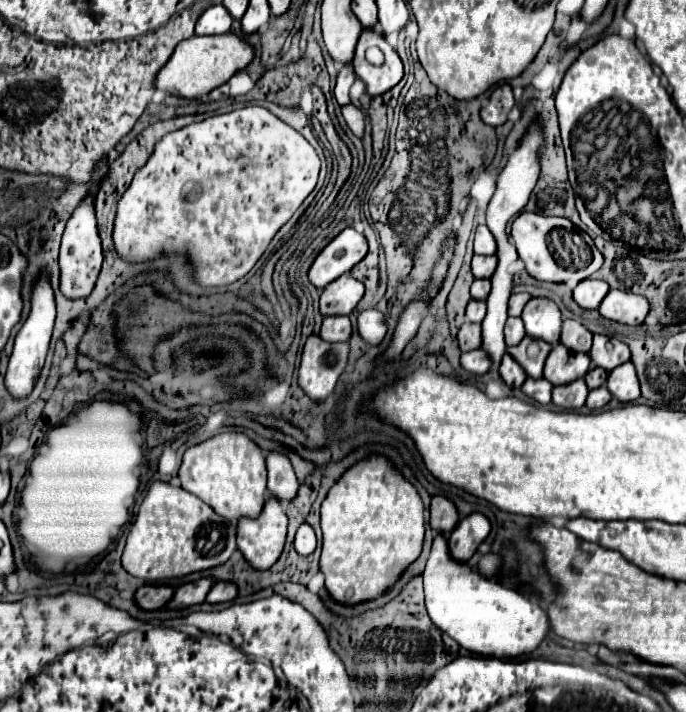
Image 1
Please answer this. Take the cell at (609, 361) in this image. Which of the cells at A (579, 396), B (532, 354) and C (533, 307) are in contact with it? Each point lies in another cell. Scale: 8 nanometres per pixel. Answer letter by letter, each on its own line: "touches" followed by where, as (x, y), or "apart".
A: apart
B: apart
C: apart

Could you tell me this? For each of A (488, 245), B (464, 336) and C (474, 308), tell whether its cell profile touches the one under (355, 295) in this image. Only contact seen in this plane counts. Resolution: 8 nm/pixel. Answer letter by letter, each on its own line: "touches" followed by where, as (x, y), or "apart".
A: apart
B: apart
C: apart

